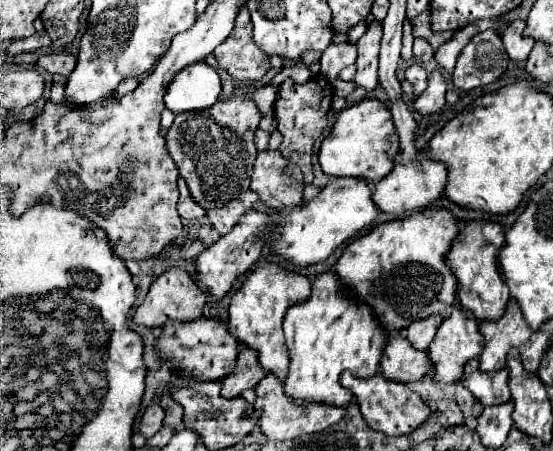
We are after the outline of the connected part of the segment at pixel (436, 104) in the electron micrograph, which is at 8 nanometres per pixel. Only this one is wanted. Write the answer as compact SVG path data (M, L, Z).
M434 70L430 74L430 80L428 80L428 88L426 92L422 92L416 102L414 102L414 108L420 112L420 114L434 114L438 110L442 110L446 104L446 80L442 76L440 70Z

